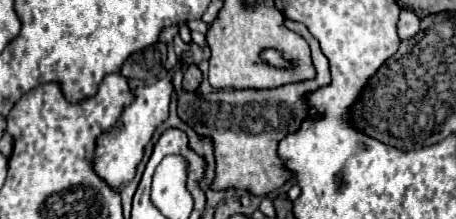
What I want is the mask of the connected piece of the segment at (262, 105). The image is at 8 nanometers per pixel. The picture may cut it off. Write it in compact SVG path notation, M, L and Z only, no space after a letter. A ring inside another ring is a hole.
M285 18L285 26L307 40L313 56L313 66L317 70L315 80L303 84L287 84L273 90L217 90L203 94L201 98L199 92L187 92L181 88L181 82L177 82L179 118L185 124L189 124L199 136L205 136L213 142L215 164L217 164L215 180L211 184L213 190L241 188L257 196L267 196L269 192L281 188L293 176L293 172L279 158L277 144L287 134L297 132L301 122L309 118L311 104L305 96L327 86L329 80L327 80L327 58L321 52L317 38L301 22Z

